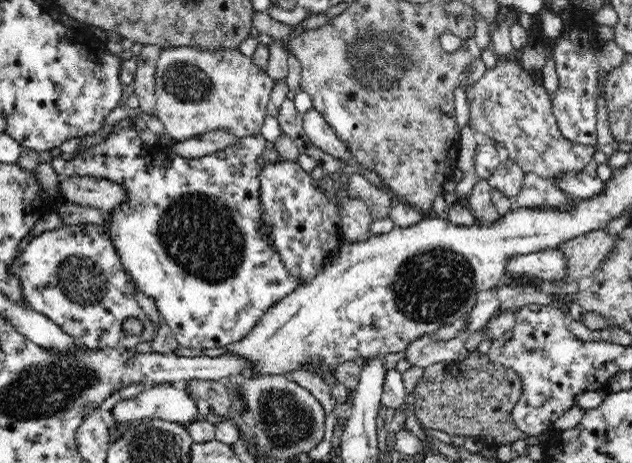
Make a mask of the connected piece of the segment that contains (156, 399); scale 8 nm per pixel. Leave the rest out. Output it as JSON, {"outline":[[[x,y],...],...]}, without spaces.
{"outline":[[[174,384],[154,385],[133,398],[113,405],[112,427],[144,418],[188,424],[199,419],[200,415],[196,402],[188,396],[186,388]]]}

